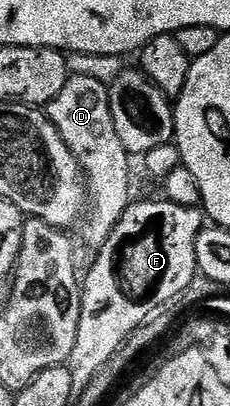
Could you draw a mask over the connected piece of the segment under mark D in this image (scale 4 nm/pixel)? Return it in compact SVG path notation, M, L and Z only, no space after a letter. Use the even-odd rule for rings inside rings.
M89 75L68 76L65 87L61 87L61 95L53 99L45 107L47 117L57 127L61 139L69 147L69 151L83 168L89 190L89 208L82 218L83 241L98 251L119 219L130 205L133 195L131 191L131 155L124 143L117 136L117 127L113 127L113 111L109 103L111 94L108 82L89 79Z

